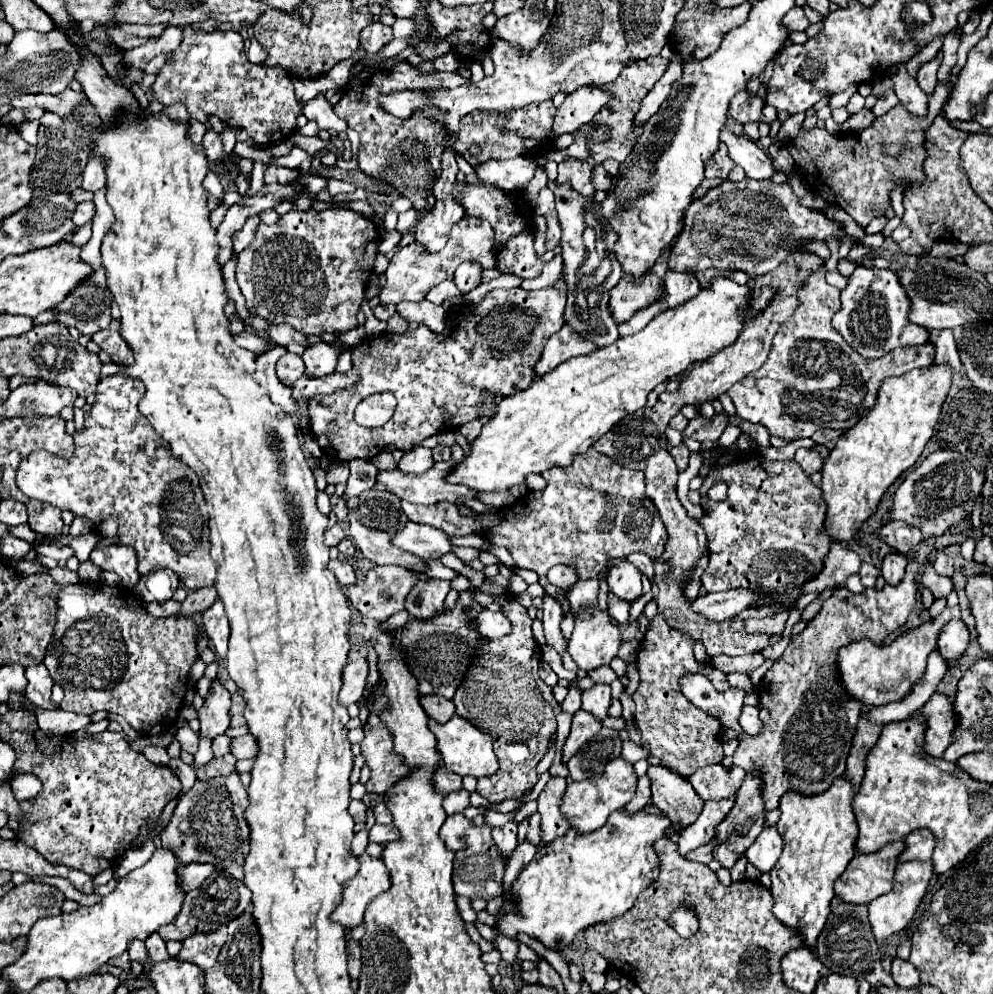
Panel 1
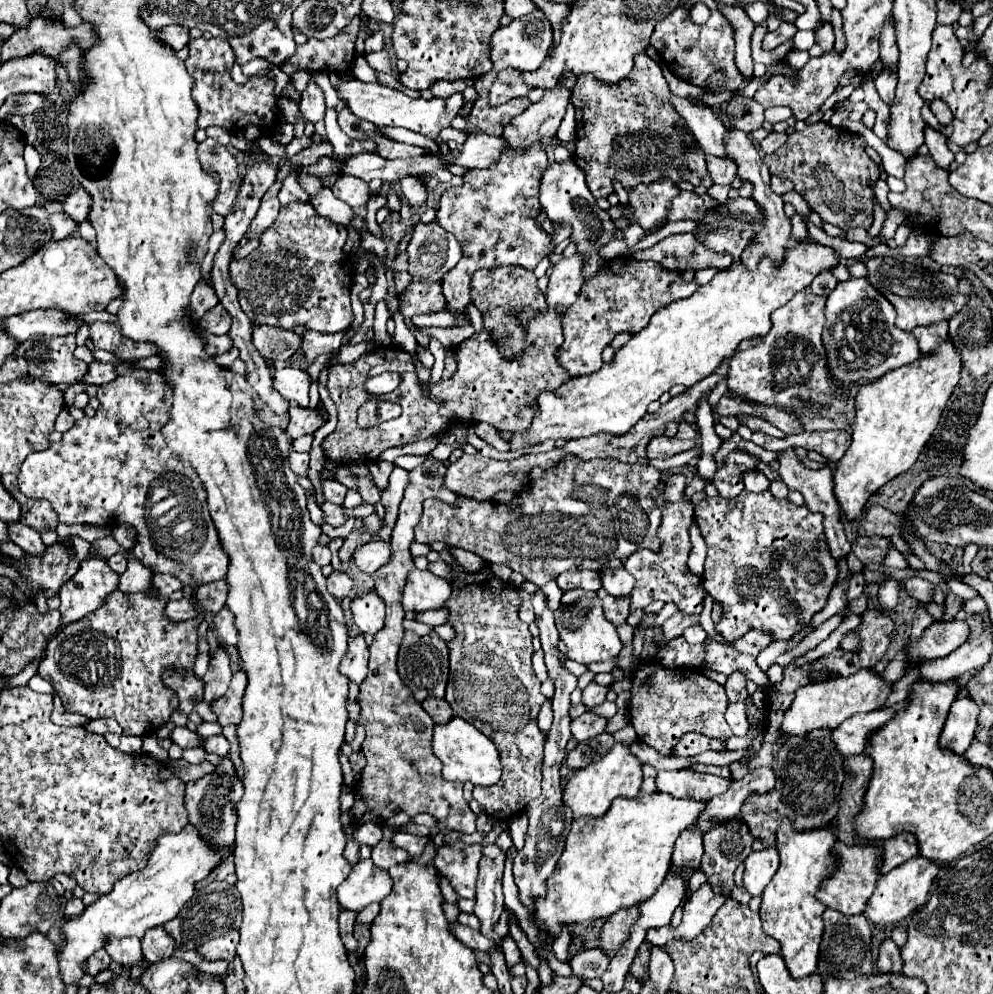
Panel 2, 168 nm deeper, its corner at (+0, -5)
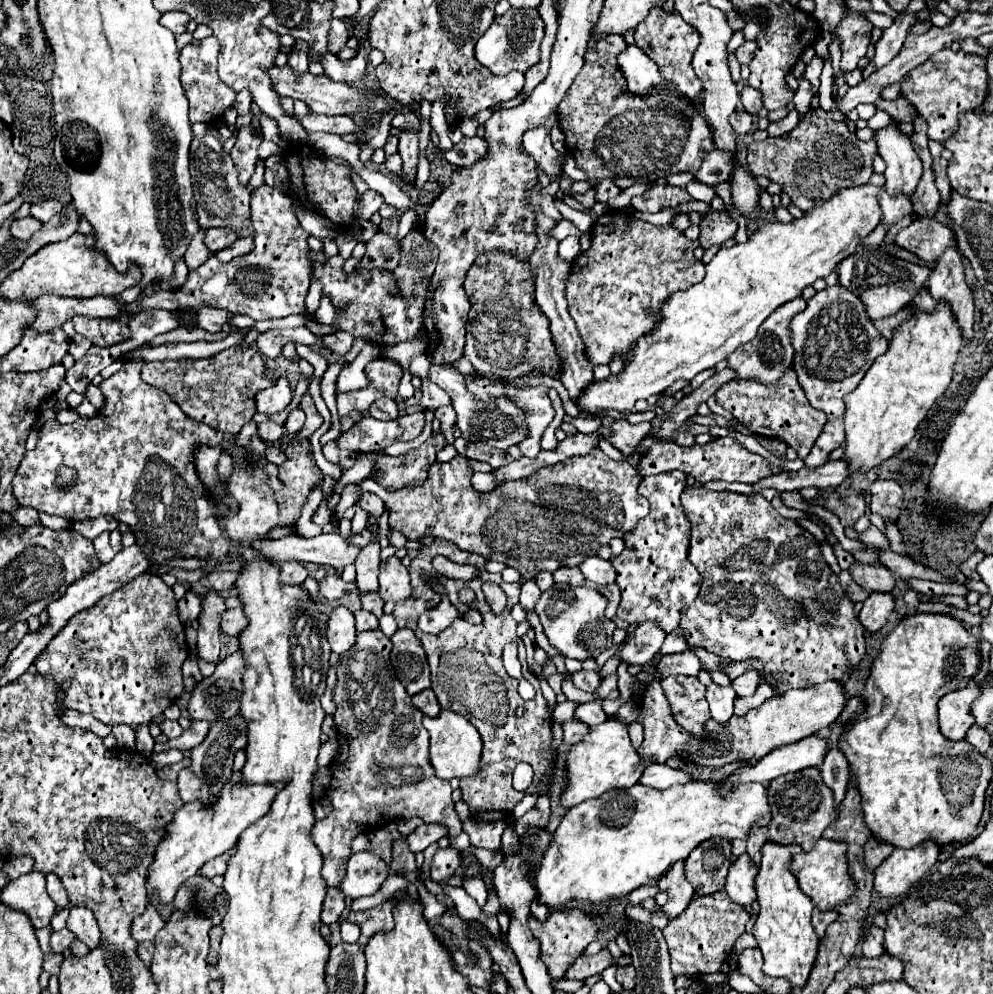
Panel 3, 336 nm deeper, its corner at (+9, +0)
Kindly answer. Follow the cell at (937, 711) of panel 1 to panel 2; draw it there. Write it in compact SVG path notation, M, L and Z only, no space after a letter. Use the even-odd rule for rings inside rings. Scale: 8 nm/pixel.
M957 696L955 702L951 704L947 722L941 732L941 748L953 752L953 754L963 754L971 742L973 742L973 732L977 728L977 704L969 696Z

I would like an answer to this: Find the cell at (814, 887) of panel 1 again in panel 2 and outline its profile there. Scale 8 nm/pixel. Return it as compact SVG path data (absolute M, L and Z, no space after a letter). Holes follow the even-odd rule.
M783 818L777 828L777 850L781 856L781 866L773 880L763 890L761 920L765 934L773 936L781 944L781 956L793 978L809 976L817 970L817 954L823 936L823 910L825 906L815 898L825 878L831 878L839 868L839 858L833 854L837 842L837 824L827 824L823 828L797 830L791 818Z

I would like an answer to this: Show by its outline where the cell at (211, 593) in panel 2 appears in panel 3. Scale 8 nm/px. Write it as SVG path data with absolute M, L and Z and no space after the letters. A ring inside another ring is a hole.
M216 571L216 573L212 573L212 575L206 579L206 583L208 583L208 589L214 589L214 591L218 591L218 593L224 593L228 587L234 585L236 577L238 577L238 573Z

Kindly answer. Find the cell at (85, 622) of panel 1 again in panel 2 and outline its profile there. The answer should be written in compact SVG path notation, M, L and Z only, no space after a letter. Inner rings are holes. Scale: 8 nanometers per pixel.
M115 590L95 612L61 628L61 632L49 642L45 656L39 662L39 676L53 684L55 694L63 700L67 712L83 714L89 720L115 718L127 736L145 736L157 732L169 722L179 702L175 690L163 684L163 672L193 668L199 654L197 628L203 618L197 616L185 622L171 622L163 616L165 602L167 598L157 598L149 592L125 594Z

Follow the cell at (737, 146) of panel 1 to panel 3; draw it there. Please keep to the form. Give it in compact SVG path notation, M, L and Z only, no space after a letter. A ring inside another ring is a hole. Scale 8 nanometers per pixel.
M628 45L626 51L618 53L616 67L620 69L622 77L626 79L628 89L638 95L650 95L650 87L662 83L660 71L652 61L648 61L646 53L636 45Z

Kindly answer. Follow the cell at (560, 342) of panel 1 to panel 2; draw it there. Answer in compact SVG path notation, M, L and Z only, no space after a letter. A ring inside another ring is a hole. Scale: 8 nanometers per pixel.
M615 258L605 270L583 284L581 296L563 316L565 340L557 350L557 362L571 374L583 376L597 372L603 364L601 352L619 332L643 330L651 316L675 300L687 298L697 290L695 282L683 282L677 272L661 270L655 262L639 262L635 258Z

